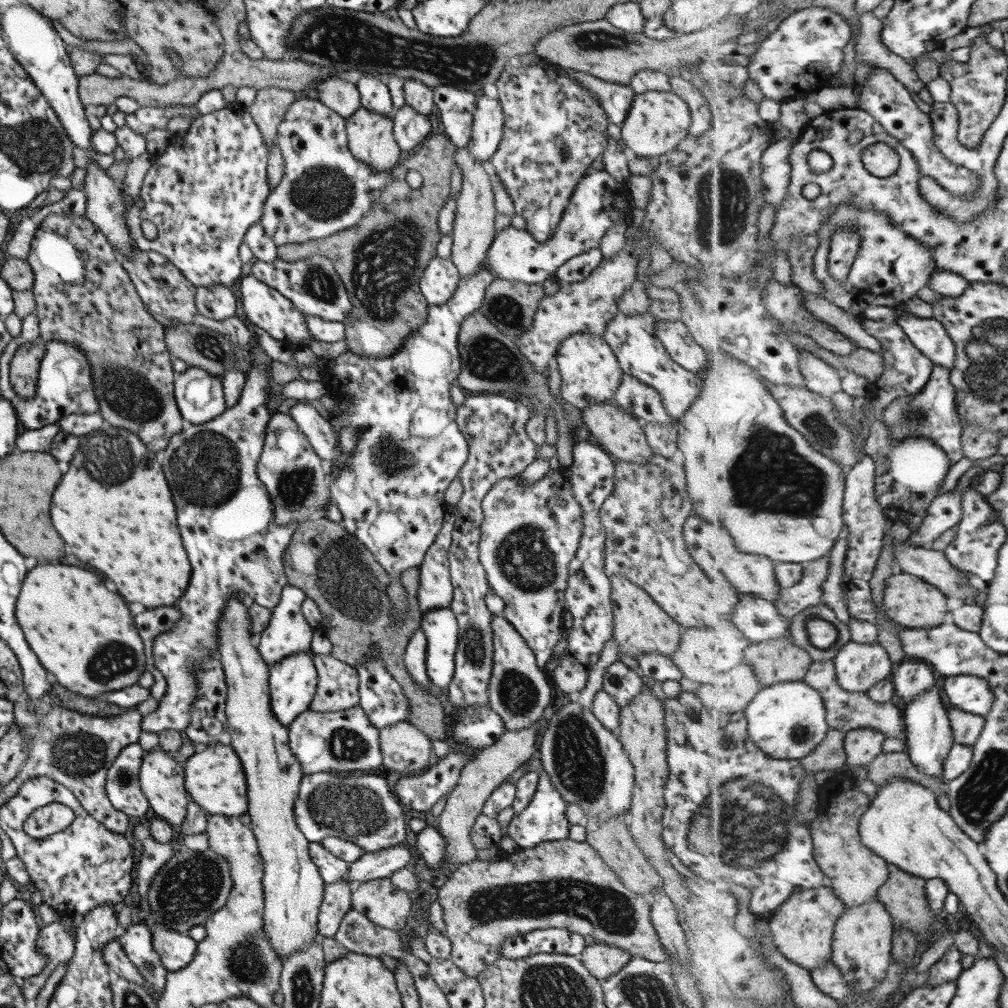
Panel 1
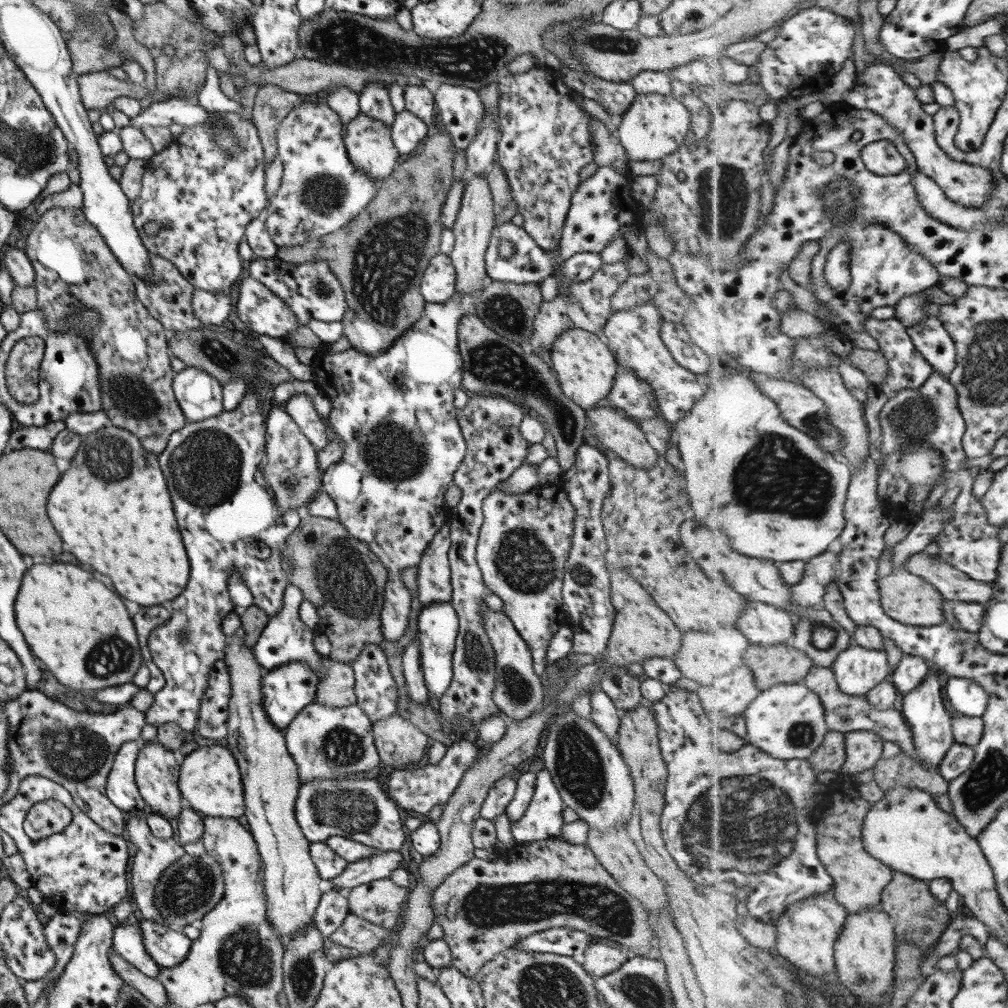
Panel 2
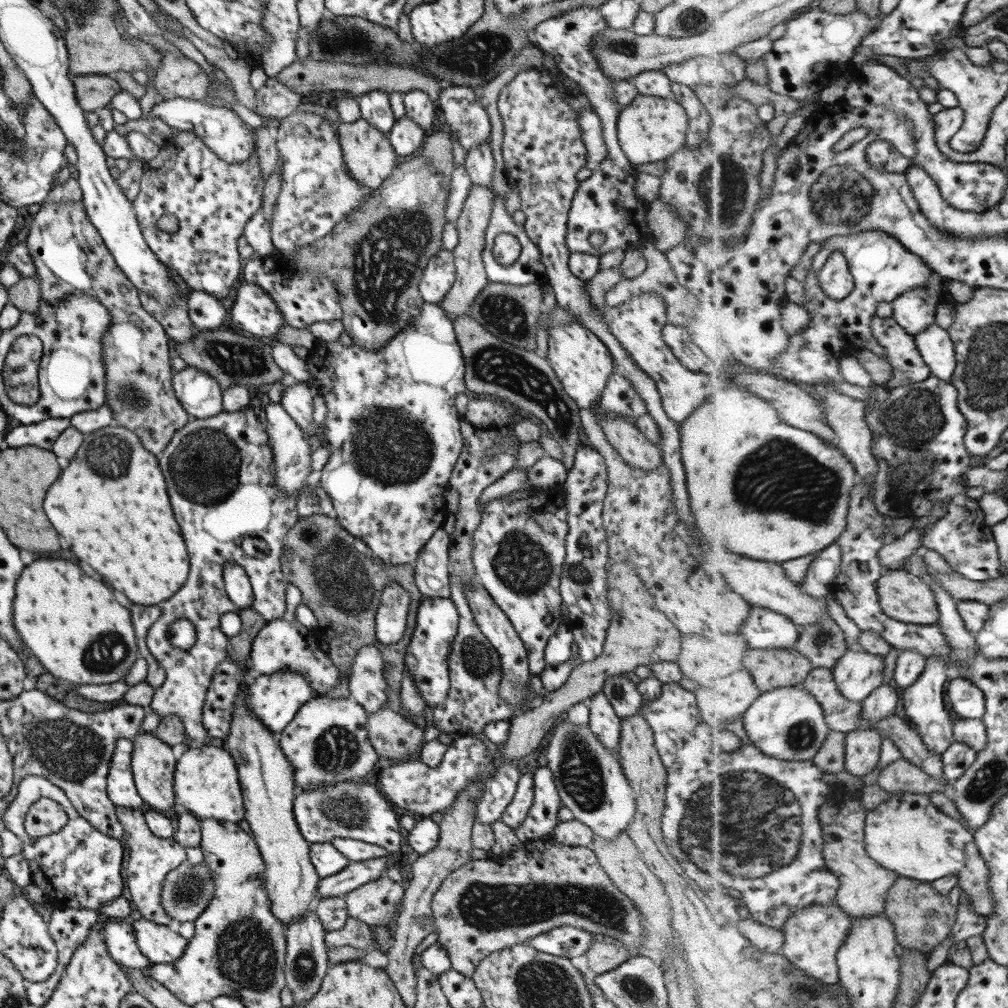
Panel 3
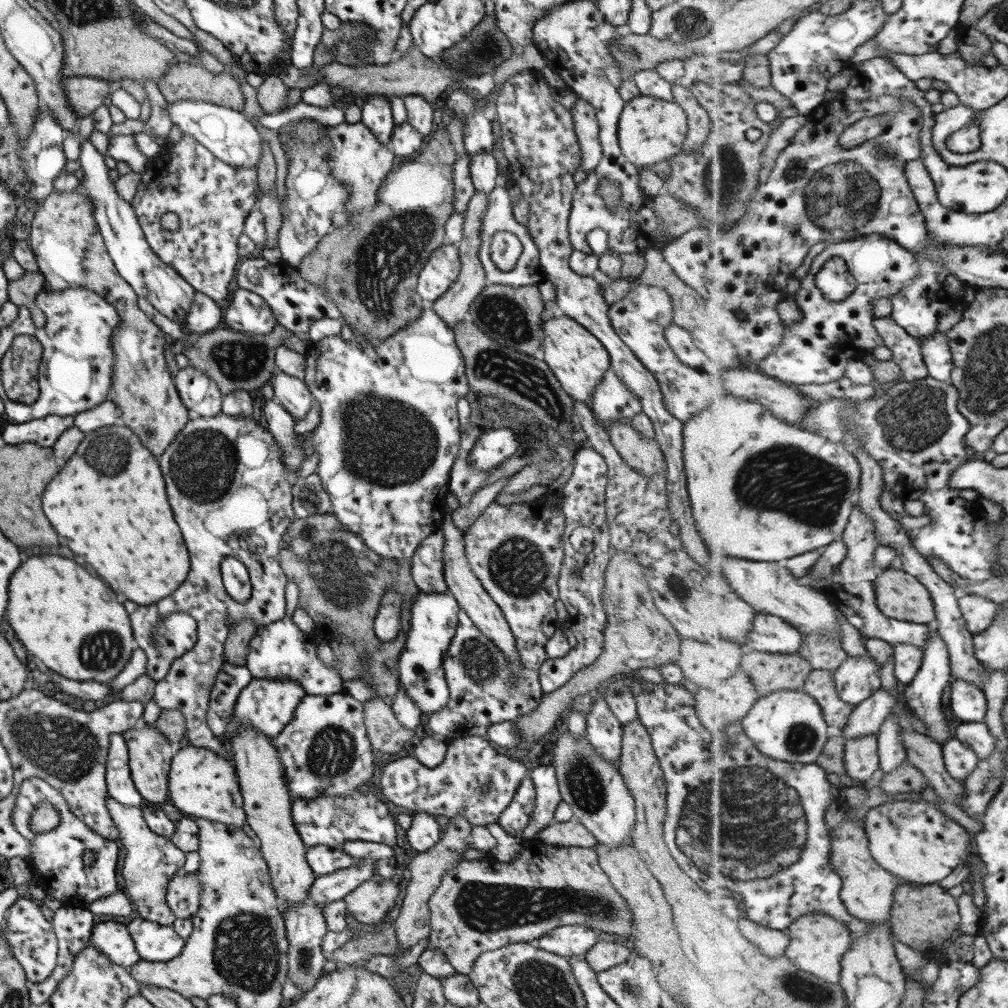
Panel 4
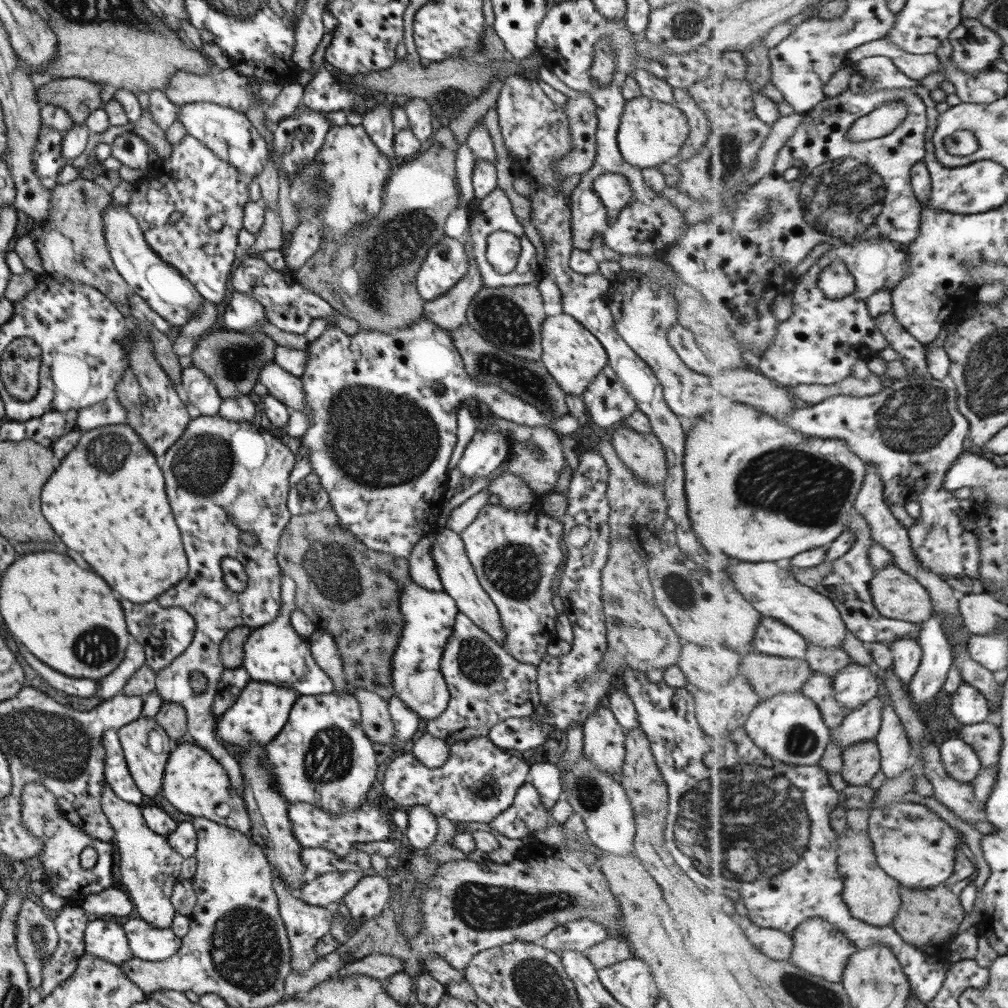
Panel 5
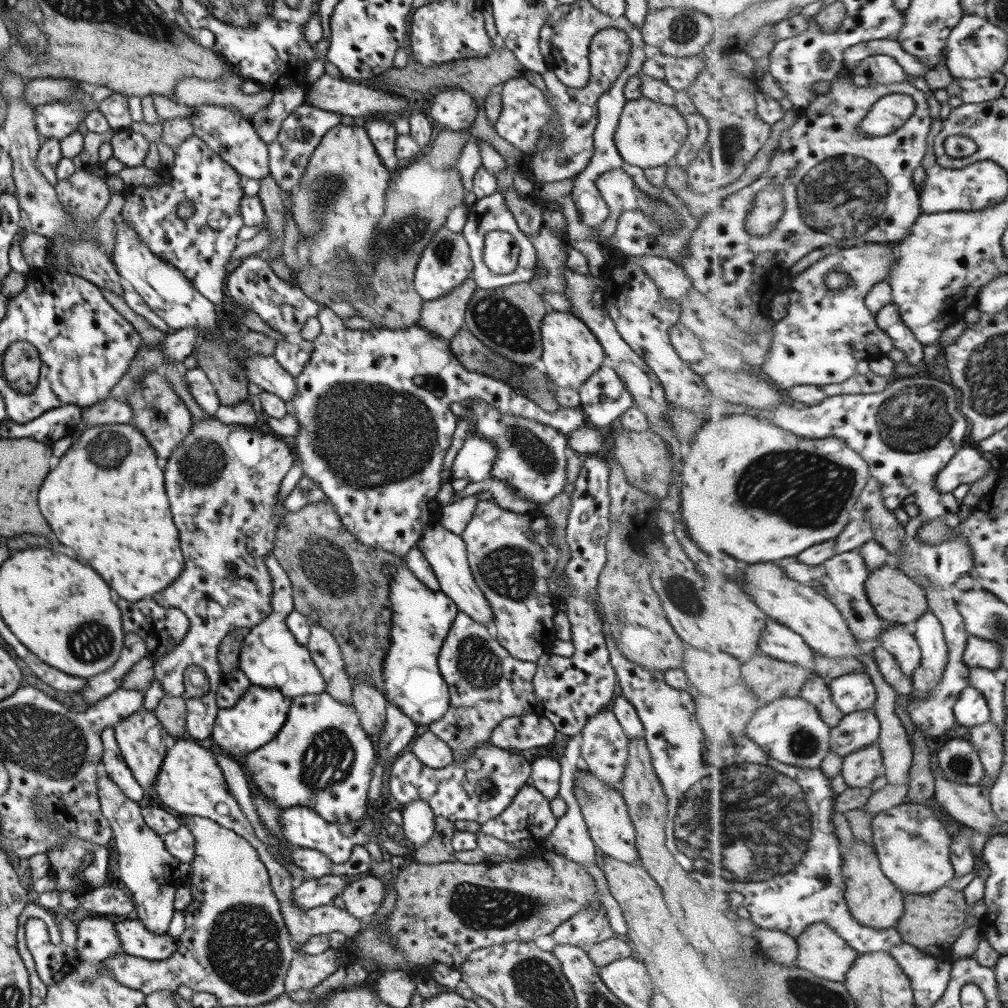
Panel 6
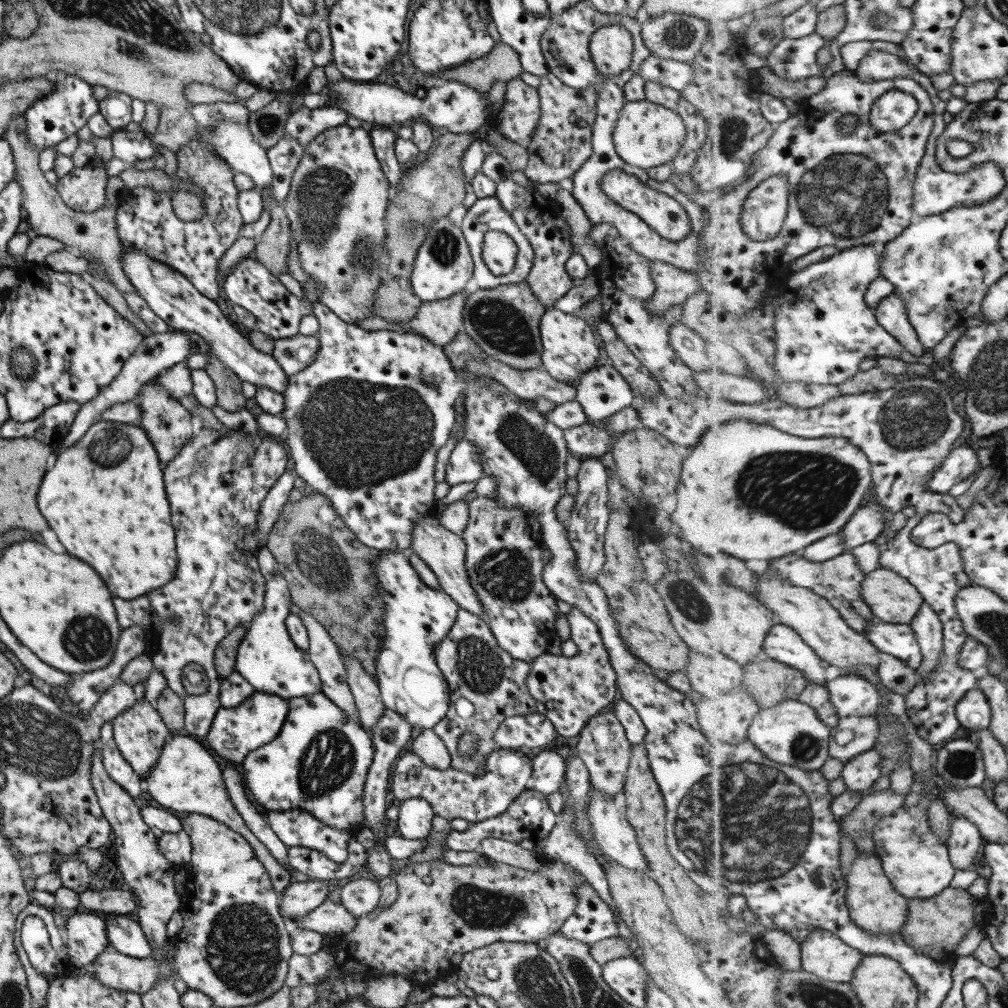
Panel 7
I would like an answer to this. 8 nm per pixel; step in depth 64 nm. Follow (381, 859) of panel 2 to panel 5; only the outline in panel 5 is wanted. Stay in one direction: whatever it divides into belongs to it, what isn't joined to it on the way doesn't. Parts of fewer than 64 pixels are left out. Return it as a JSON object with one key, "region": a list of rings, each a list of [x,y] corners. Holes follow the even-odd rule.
{"region":[[[345,870],[345,872],[331,872],[316,876],[305,885],[301,885],[296,896],[311,907],[329,907],[341,901],[343,895],[367,873],[369,872]]]}

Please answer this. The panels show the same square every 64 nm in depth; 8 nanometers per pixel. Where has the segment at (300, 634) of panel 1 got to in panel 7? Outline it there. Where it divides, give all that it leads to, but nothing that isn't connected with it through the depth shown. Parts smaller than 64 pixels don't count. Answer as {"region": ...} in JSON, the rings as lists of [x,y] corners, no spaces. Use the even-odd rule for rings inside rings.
{"region":[[[265,546],[257,553],[259,572],[263,574],[265,592],[263,595],[263,609],[255,614],[246,626],[246,631],[237,650],[233,654],[235,672],[241,674],[257,692],[275,694],[286,701],[290,698],[307,696],[321,692],[321,682],[313,663],[306,651],[295,646],[287,634],[284,624],[291,605],[290,594],[286,579],[281,574],[278,562]]]}

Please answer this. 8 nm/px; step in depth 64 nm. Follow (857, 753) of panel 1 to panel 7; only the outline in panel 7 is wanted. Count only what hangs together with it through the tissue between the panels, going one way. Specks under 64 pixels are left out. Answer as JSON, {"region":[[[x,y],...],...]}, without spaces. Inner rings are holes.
{"region":[[[874,749],[846,762],[842,773],[846,789],[870,794],[873,785],[882,776],[882,762],[883,756]]]}

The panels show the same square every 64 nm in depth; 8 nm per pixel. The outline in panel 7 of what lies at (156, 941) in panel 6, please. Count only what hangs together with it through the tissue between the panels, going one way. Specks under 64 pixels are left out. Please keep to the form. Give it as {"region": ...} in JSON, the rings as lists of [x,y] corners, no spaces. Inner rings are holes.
{"region":[[[116,914],[104,916],[102,920],[109,947],[133,958],[151,956],[151,946],[134,917]]]}

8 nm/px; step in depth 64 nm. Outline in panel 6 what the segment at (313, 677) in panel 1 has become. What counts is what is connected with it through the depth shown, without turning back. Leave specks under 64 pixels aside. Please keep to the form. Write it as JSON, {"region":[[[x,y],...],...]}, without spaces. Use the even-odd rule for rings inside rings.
{"region":[[[250,685],[233,707],[218,710],[210,730],[209,744],[237,761],[243,760],[249,752],[275,738],[287,720],[290,700],[289,696],[283,696],[279,690]]]}

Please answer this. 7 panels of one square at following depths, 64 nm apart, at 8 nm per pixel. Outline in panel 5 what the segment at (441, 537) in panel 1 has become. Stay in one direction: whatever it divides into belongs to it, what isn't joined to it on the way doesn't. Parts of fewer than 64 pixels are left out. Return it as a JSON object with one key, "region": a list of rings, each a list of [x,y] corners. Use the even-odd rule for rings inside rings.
{"region":[[[426,535],[415,543],[410,555],[406,557],[408,572],[410,580],[417,585],[430,591],[441,591],[443,586],[441,586],[437,570],[435,570],[435,562],[429,552],[431,541],[433,541],[432,536]]]}

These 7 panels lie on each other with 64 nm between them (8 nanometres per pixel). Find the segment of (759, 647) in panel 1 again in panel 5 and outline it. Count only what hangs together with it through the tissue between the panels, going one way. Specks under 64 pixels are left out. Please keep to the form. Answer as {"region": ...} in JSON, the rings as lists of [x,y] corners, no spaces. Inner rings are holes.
{"region":[[[756,650],[742,658],[740,672],[766,700],[778,694],[801,692],[813,674],[808,660],[771,656]]]}

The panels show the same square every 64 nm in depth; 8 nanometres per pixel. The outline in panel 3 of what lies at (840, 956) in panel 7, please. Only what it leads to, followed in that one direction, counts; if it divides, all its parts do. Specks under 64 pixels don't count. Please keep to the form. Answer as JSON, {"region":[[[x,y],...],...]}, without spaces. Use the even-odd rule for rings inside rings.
{"region":[[[835,904],[807,906],[785,922],[785,926],[782,928],[785,933],[785,946],[783,946],[781,954],[807,974],[811,974],[827,984],[837,985],[840,982],[838,952],[849,936],[852,925],[851,917]]]}

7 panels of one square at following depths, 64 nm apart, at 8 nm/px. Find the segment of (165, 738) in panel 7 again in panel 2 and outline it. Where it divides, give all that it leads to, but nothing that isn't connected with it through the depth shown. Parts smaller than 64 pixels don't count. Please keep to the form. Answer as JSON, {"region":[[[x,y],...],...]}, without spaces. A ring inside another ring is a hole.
{"region":[[[155,741],[142,743],[134,761],[134,782],[146,804],[147,811],[157,813],[167,819],[178,818],[183,803],[179,788],[176,786],[177,776],[178,765],[173,751],[169,751]]]}

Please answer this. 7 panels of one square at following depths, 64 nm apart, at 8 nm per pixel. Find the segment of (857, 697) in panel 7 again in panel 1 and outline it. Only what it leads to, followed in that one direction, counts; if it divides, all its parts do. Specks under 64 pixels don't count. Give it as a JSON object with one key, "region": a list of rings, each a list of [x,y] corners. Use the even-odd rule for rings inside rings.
{"region":[[[849,641],[835,656],[838,681],[845,690],[865,692],[878,682],[890,678],[895,662],[879,642]]]}

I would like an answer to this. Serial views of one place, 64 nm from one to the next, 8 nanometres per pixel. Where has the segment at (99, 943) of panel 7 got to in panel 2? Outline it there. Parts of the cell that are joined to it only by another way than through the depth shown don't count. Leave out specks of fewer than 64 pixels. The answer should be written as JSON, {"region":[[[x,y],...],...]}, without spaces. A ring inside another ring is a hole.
{"region":[[[126,922],[117,923],[113,927],[113,938],[111,948],[115,954],[119,954],[125,962],[129,962],[139,972],[148,978],[156,980],[159,973],[159,966],[155,964],[153,958],[145,952],[143,938],[141,938],[141,928]]]}

